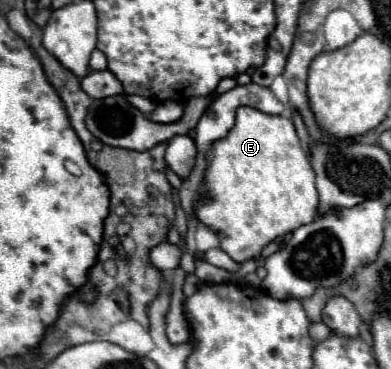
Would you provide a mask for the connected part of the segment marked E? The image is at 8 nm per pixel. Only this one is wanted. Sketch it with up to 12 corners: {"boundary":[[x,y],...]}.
{"boundary":[[241,105],[197,219],[235,263],[313,221],[293,121]]}

